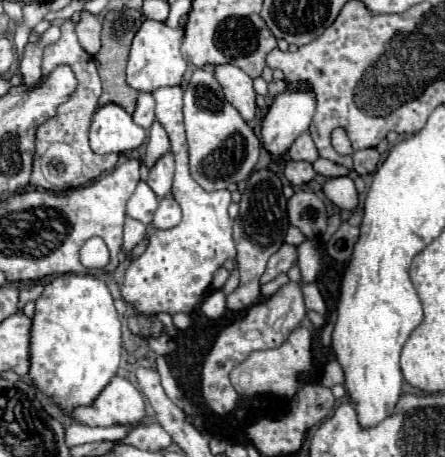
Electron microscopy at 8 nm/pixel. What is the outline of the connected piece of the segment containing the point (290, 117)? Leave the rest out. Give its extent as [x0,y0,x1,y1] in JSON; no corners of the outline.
[261,85,315,161]

